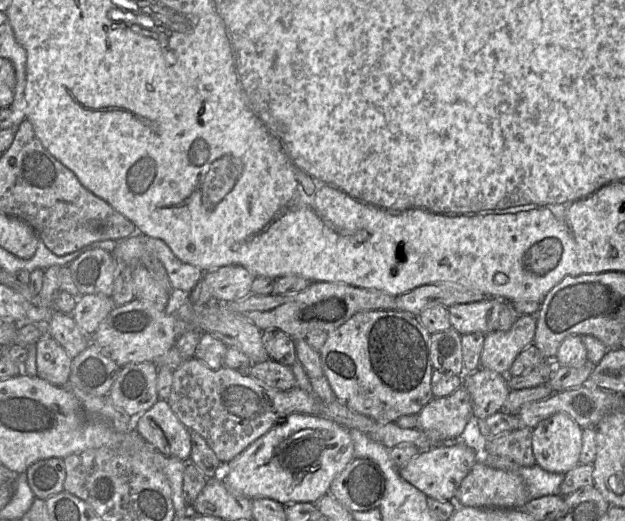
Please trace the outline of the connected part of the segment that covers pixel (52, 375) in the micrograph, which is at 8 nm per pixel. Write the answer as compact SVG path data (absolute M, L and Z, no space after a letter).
M45 334L36 344L37 376L55 386L69 382L72 359L50 335Z

